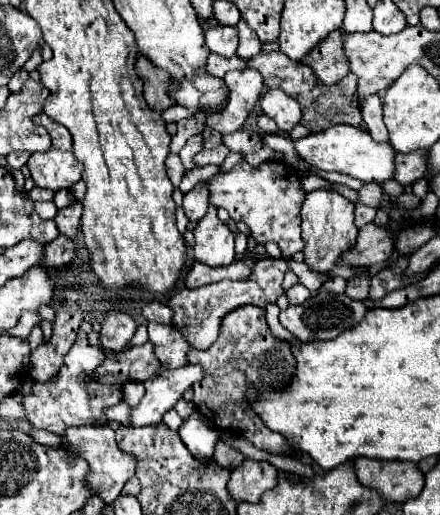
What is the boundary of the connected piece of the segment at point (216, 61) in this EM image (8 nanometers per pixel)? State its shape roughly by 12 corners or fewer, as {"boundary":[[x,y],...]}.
{"boundary":[[220,55],[208,57],[208,73],[224,77],[230,69],[248,69],[246,61]]}

